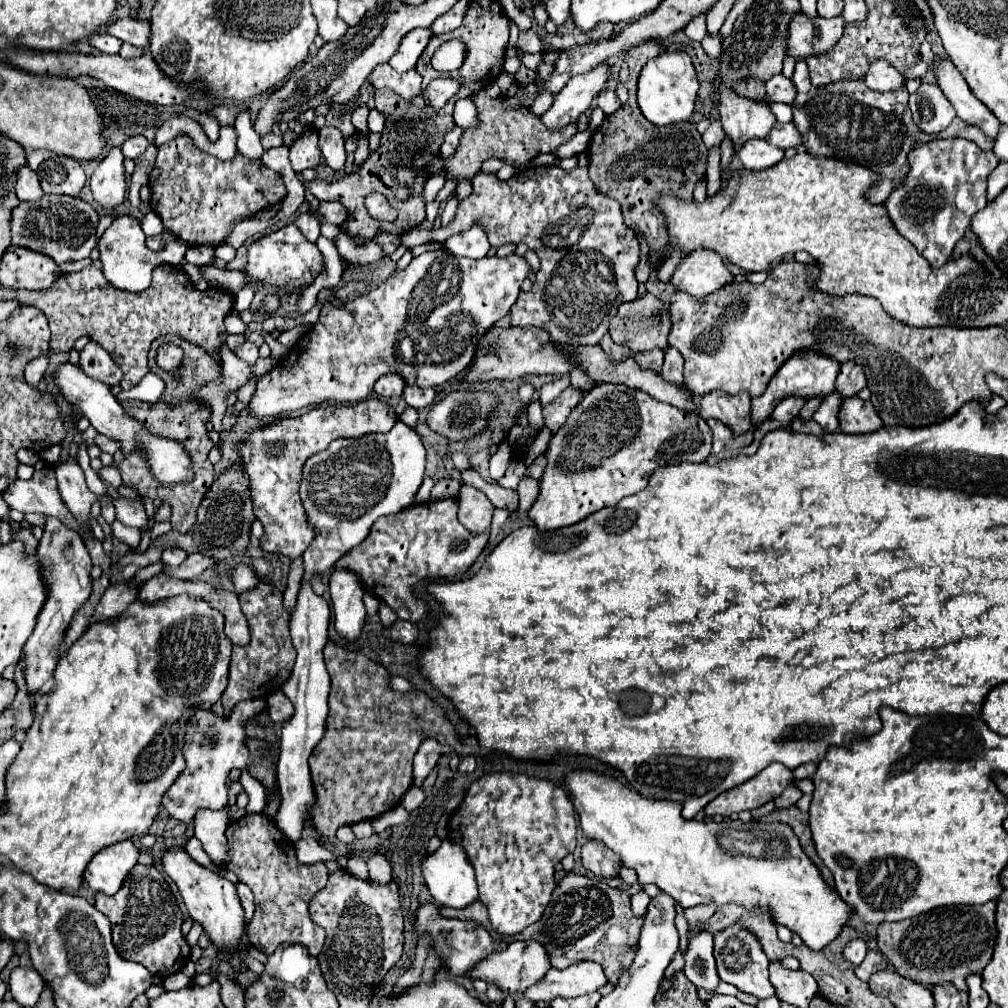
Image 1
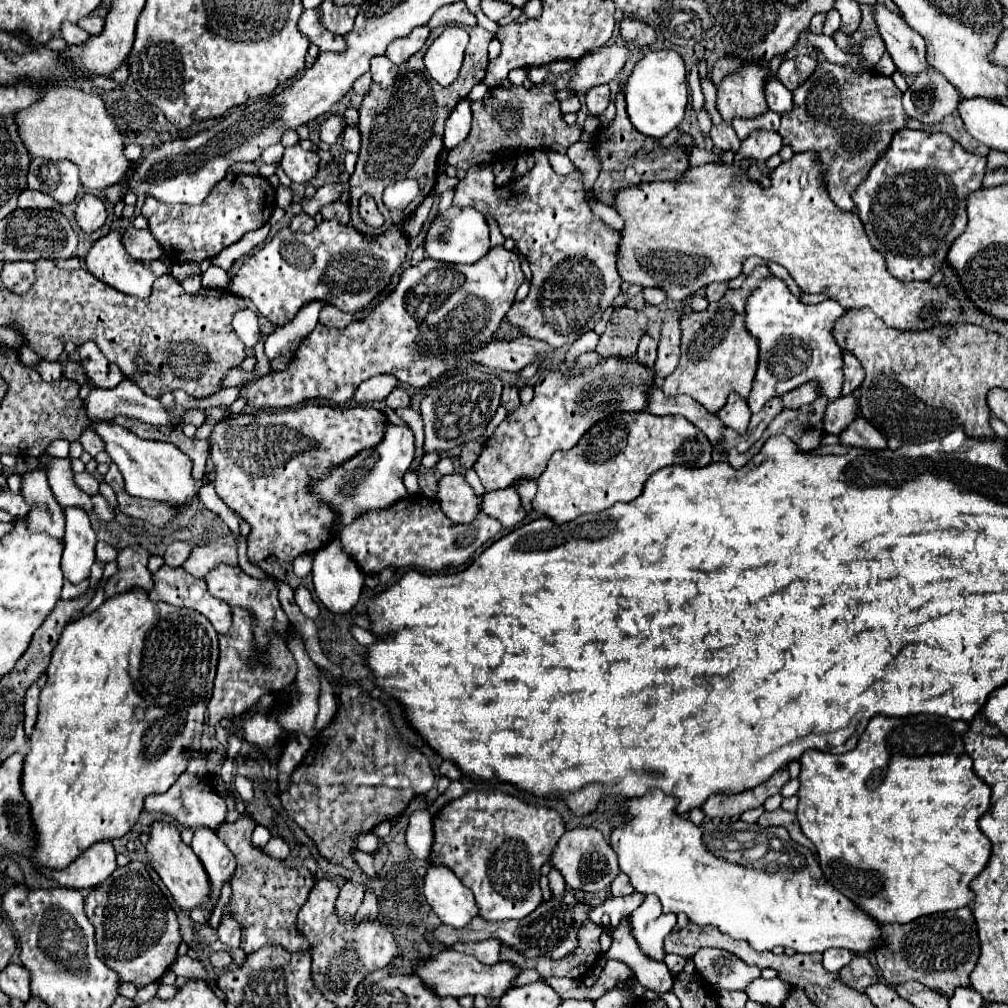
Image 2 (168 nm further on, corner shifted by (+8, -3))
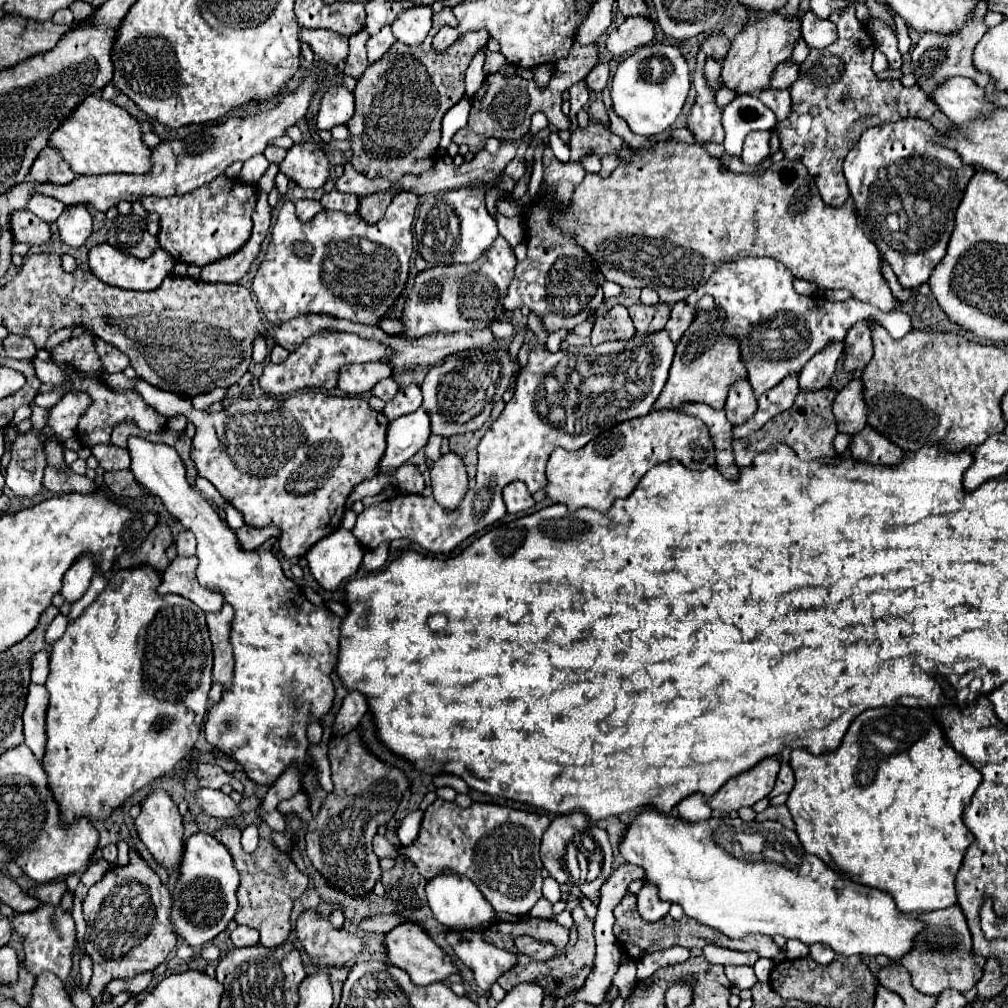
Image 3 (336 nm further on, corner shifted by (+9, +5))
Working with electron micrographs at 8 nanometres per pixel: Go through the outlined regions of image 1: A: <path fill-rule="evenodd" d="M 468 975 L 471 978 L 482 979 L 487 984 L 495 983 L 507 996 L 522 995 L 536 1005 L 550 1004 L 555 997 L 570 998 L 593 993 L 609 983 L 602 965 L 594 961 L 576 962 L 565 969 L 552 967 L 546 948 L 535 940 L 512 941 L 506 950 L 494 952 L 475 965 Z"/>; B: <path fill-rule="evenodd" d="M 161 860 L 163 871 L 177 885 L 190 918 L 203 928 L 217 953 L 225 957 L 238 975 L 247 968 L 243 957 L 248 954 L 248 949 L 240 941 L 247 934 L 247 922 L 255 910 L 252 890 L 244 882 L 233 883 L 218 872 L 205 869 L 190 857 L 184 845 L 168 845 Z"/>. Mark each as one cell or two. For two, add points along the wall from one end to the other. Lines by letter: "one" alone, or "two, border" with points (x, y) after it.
A: two, border (552, 967), (539, 980), (533, 982), (522, 994)
B: two, border (235, 883), (237, 897), (244, 911), (244, 918), (247, 921)

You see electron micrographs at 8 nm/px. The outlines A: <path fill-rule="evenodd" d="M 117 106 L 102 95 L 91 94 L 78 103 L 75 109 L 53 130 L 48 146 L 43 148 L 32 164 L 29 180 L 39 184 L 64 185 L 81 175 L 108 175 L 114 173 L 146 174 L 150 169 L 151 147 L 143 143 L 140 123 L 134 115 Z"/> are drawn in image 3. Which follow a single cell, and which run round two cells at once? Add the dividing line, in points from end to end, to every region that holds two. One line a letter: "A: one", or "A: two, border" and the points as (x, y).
A: two, border (48, 146), (54, 147), (60, 153), (61, 157), (76, 175)

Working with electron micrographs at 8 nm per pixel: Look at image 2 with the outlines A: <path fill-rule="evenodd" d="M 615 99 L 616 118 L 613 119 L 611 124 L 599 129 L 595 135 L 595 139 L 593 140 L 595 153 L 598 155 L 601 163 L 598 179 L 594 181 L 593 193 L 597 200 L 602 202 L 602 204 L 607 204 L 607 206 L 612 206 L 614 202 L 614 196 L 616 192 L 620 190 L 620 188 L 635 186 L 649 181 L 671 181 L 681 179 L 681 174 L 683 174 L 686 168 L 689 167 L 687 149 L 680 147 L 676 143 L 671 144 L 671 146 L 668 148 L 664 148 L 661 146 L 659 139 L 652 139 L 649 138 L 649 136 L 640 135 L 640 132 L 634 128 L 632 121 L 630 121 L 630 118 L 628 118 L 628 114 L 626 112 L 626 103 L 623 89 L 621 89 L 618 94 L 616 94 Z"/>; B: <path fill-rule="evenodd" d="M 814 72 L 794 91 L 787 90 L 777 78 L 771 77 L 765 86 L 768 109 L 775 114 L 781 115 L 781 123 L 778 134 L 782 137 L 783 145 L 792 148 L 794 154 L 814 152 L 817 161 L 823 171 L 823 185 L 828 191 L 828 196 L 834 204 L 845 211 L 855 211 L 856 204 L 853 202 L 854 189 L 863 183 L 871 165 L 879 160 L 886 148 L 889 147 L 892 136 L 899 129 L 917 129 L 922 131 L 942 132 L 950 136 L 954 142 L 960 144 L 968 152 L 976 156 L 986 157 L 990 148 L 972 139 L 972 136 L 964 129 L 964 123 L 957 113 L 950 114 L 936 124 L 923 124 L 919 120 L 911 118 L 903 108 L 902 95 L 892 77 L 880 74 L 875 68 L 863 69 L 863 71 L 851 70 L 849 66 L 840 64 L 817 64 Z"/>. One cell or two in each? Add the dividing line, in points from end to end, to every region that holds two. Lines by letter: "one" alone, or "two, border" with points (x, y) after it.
A: one
B: two, border (793, 91), (792, 107), (781, 115)

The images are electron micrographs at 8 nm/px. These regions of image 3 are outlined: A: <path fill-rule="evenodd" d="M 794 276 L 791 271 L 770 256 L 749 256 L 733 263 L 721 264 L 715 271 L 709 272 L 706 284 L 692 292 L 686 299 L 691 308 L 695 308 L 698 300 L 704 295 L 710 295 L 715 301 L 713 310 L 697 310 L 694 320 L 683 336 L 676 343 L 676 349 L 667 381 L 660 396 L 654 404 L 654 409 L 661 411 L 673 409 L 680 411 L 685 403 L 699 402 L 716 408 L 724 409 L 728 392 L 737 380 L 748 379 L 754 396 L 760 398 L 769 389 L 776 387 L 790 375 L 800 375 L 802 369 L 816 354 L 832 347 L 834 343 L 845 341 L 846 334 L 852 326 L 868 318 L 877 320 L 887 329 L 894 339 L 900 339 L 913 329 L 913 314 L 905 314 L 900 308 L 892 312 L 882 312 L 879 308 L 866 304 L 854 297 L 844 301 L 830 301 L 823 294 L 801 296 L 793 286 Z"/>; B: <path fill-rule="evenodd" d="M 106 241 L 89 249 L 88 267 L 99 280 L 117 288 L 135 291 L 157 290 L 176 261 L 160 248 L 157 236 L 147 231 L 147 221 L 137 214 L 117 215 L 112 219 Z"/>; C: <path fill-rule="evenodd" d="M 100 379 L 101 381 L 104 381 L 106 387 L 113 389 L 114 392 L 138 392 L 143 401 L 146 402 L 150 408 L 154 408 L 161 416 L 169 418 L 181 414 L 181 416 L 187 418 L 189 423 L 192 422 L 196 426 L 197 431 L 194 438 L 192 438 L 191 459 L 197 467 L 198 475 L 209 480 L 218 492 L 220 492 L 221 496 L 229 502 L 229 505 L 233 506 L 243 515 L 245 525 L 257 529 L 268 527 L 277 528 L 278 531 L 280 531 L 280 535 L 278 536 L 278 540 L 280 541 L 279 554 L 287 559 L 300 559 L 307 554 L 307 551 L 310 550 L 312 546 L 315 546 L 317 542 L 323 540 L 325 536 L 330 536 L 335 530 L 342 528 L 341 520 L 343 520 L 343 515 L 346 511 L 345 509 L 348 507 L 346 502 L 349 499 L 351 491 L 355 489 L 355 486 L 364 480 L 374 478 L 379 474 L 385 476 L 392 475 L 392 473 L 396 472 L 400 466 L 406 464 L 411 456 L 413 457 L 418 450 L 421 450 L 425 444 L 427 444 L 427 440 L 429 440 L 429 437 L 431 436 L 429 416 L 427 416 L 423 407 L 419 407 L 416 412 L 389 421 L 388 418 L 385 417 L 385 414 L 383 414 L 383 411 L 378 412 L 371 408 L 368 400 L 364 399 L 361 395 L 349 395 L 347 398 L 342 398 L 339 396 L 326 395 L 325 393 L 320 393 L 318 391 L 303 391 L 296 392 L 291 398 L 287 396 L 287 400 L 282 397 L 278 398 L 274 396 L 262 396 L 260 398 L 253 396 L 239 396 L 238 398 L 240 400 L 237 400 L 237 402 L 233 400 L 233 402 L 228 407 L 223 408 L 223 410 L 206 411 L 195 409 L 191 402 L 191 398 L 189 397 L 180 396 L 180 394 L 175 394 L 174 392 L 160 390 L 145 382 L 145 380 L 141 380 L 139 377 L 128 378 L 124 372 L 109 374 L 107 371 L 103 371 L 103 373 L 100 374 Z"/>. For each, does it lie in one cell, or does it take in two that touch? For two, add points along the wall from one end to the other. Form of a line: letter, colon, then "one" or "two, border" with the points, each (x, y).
A: two, border (717, 306), (725, 318), (723, 329), (738, 340), (740, 357), (746, 368), (748, 378)
B: two, border (105, 241), (139, 258), (147, 257), (159, 247)
C: two, border (389, 421), (385, 432), (385, 448), (377, 462), (377, 470), (380, 473)

